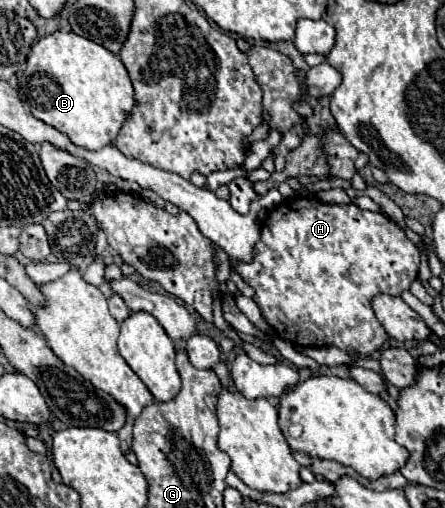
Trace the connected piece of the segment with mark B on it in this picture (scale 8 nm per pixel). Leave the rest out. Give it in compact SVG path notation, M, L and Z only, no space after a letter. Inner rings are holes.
M61 30L35 42L19 90L37 120L53 126L85 150L113 144L135 106L133 86L121 58L83 36Z

